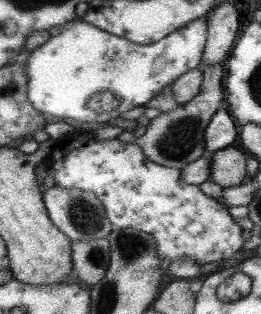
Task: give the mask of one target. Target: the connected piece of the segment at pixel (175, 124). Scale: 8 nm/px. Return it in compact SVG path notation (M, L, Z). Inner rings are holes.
M200 63L203 82L200 92L190 102L179 104L176 109L152 118L144 135L136 137L136 142L146 158L160 164L181 170L190 162L207 155L204 148L204 133L214 113L224 102L225 63Z

